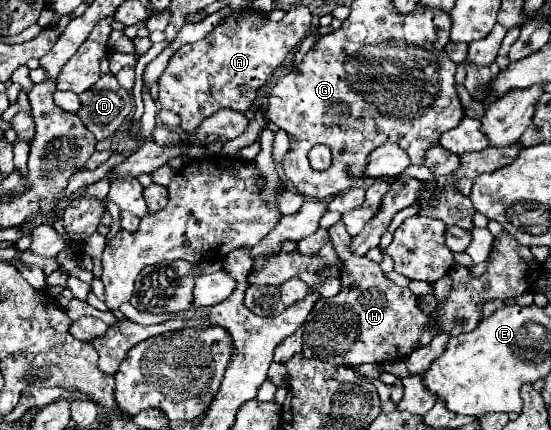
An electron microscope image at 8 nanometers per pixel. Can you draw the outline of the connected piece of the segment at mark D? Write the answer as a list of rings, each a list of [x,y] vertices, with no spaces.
[[[103,74],[79,100],[81,108],[77,116],[99,142],[111,138],[133,110],[129,92],[119,86],[113,74]]]

